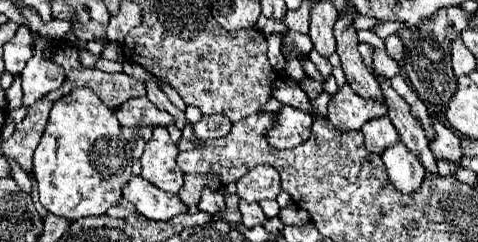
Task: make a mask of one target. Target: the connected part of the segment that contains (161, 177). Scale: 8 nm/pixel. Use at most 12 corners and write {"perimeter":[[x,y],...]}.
{"perimeter":[[156,126],[140,158],[140,176],[178,194],[184,180],[178,148]]}

